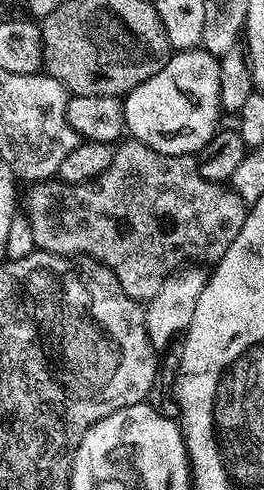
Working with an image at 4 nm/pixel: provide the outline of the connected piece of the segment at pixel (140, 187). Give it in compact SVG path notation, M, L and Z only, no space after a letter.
M137 141L126 142L119 142L113 148L109 165L99 175L95 175L93 179L88 179L84 183L67 183L65 181L35 182L31 186L34 188L27 195L25 192L24 195L24 203L26 199L24 218L32 229L32 237L37 250L50 251L54 255L85 257L94 259L97 263L103 263L120 281L120 285L128 297L139 301L149 301L154 295L160 293L160 285L164 285L166 278L173 275L187 261L205 261L207 264L213 265L219 259L222 259L228 245L232 245L232 241L236 241L236 233L240 233L240 229L244 225L248 214L248 205L236 194L233 187L221 183L209 183L204 177L200 177L194 155L165 155L164 153L156 153L156 149L148 149L148 145L143 143Z

